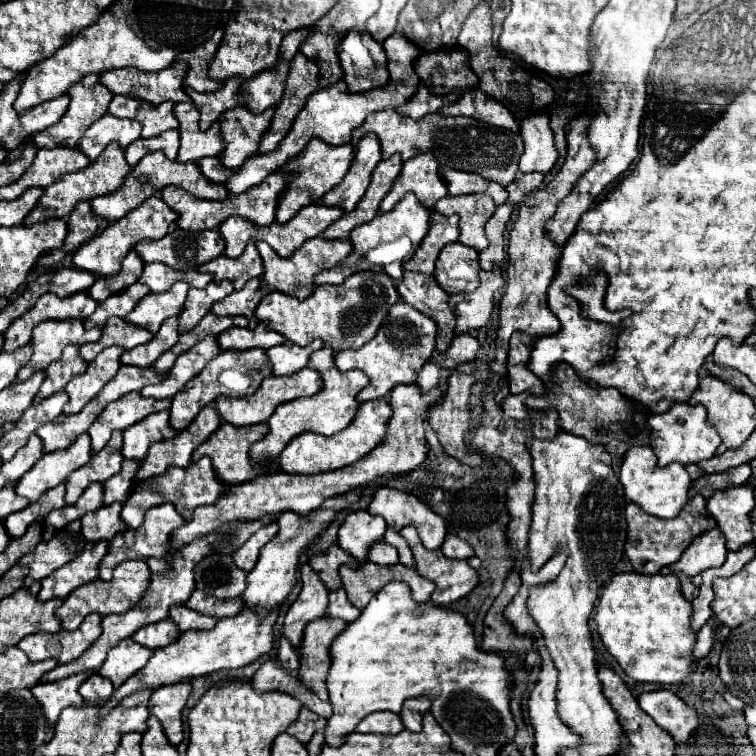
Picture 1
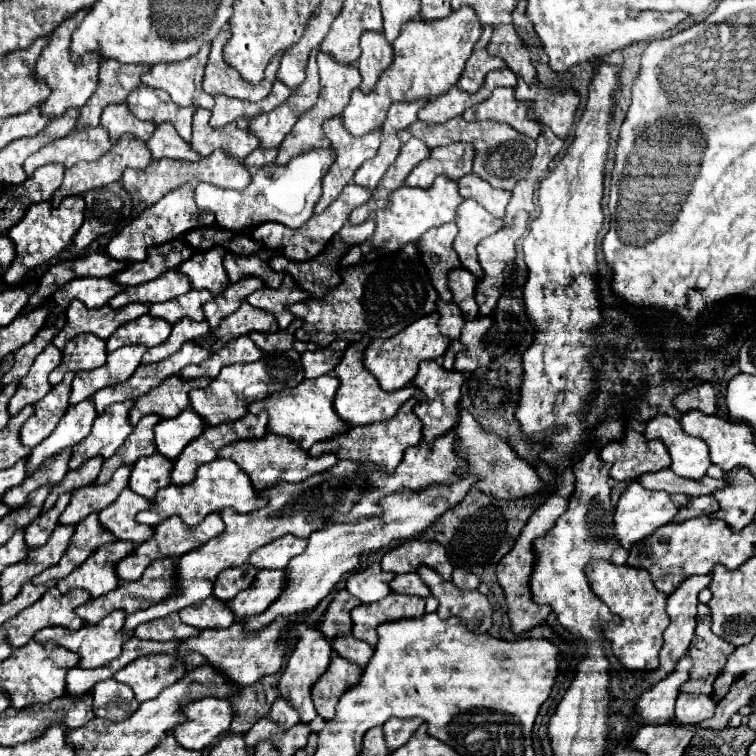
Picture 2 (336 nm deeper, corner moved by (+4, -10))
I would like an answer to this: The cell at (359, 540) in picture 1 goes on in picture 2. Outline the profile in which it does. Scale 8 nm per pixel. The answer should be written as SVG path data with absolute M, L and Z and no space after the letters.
M372 562L366 566L366 570L352 572L346 582L346 590L358 598L362 604L372 604L382 600L386 594L390 594L388 586L388 574L382 572L378 562Z

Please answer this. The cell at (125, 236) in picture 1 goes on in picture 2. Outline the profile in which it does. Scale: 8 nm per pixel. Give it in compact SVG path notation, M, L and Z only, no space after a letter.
M182 184L180 188L168 192L162 200L158 200L156 204L150 204L136 220L132 220L122 232L118 232L106 246L106 254L118 262L140 262L146 258L146 250L150 246L158 246L170 240L176 240L180 236L184 236L190 230L196 228L206 228L214 224L214 214L212 212L202 212L196 208L194 204L194 186L190 184Z

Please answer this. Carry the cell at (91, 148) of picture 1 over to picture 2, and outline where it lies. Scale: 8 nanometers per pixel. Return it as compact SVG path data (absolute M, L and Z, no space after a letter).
M112 104L112 106L106 106L104 112L102 112L102 128L106 128L108 136L110 136L110 142L116 144L116 140L122 136L122 134L134 134L138 136L140 140L148 140L156 128L156 124L150 124L150 122L144 122L144 120L138 120L128 108L126 104Z

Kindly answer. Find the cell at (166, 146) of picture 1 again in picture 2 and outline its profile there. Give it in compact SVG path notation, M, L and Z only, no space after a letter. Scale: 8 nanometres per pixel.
M172 124L156 126L152 138L146 142L154 160L172 158L172 160L198 160L200 156L190 148L186 140L182 140Z

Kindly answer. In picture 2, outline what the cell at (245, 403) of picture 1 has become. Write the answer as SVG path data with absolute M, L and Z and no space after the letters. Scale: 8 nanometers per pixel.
M326 374L314 380L302 380L296 388L290 388L286 392L276 392L274 396L270 396L267 408L270 416L268 432L292 438L294 442L300 444L302 450L308 450L316 442L330 440L334 438L334 434L346 432L346 424L342 424L342 420L334 416L334 408L332 408L332 400L338 390L338 384L340 382L336 376Z

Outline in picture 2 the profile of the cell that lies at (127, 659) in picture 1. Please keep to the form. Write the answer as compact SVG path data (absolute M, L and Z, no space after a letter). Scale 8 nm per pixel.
M148 654L136 658L112 678L130 686L136 694L136 700L146 702L182 678L182 668L178 668L178 672L170 672L170 664L174 664L172 654Z

